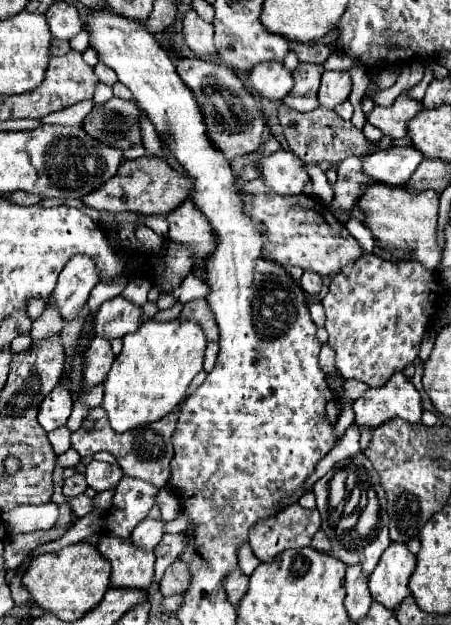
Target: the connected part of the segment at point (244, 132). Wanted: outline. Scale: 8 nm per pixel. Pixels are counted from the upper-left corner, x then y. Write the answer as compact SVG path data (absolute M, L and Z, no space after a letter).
M182 57L176 61L176 71L182 81L194 91L198 103L202 105L202 113L206 113L206 125L210 125L210 137L218 141L218 147L226 153L226 159L258 151L258 145L266 139L266 121L258 109L254 95L246 89L246 83L238 77L238 73L230 73L220 65L196 59Z

